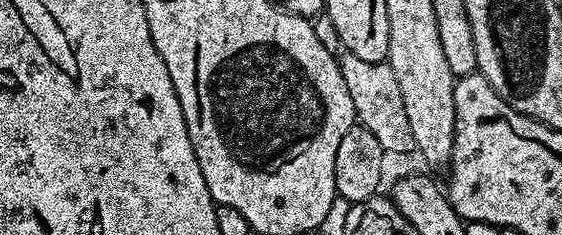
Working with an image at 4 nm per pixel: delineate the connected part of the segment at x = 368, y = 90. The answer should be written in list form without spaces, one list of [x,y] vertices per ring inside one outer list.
[[[344,51],[338,57],[341,78],[345,78],[345,90],[353,98],[355,119],[377,142],[381,142],[384,153],[403,156],[406,152],[416,151],[413,130],[409,130],[409,114],[405,114],[405,102],[401,99],[401,85],[397,83],[397,74],[393,74],[391,65],[386,62],[365,62],[357,54]]]

